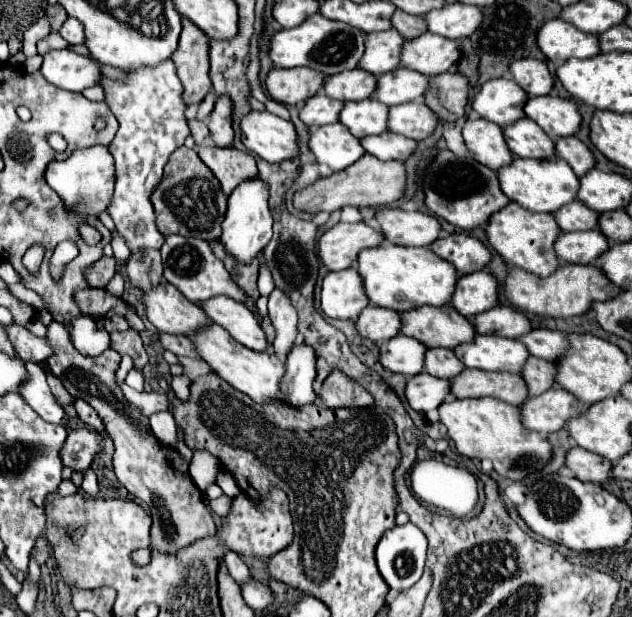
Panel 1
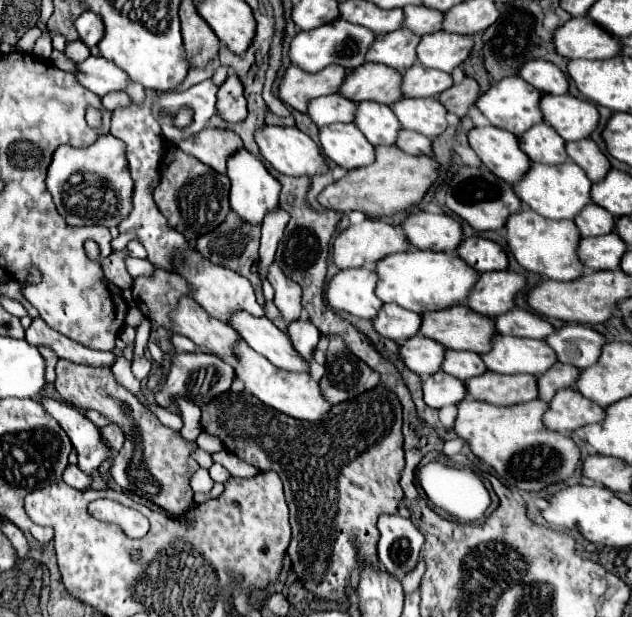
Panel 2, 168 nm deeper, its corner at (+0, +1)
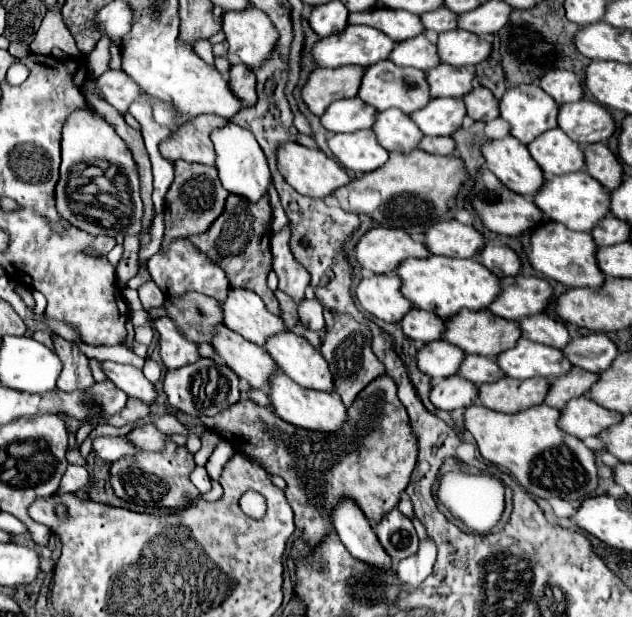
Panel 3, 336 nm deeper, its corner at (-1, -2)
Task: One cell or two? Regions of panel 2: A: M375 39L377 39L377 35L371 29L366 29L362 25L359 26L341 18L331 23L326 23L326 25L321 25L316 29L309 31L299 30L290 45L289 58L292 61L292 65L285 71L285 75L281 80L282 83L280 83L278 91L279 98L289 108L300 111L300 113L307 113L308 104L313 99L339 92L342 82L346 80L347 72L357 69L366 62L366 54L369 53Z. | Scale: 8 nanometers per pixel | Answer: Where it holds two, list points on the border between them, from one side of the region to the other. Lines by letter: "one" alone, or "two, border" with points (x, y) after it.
A: two, border (292, 64), (300, 66), (309, 72), (317, 72), (329, 64), (337, 63), (346, 72)

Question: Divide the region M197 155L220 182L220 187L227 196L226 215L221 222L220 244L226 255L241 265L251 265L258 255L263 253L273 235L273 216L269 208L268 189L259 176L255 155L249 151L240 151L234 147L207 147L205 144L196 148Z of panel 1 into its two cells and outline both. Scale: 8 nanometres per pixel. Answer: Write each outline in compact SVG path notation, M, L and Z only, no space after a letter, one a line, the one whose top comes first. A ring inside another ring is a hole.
M205 144L196 148L197 155L220 182L225 196L230 197L242 182L257 179L259 176L255 155L249 151L240 151L234 147L207 147Z
M261 179L239 184L227 197L226 215L221 222L220 244L226 255L241 265L251 265L263 253L273 235L273 216L269 208L268 189Z

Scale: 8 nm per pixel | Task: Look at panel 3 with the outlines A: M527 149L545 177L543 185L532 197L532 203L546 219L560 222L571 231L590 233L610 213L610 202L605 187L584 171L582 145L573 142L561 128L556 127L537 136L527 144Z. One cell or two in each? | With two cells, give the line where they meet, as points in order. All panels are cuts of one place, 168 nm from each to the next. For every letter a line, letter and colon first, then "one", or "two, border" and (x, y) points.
A: two, border (583, 170), (578, 169), (545, 178)

